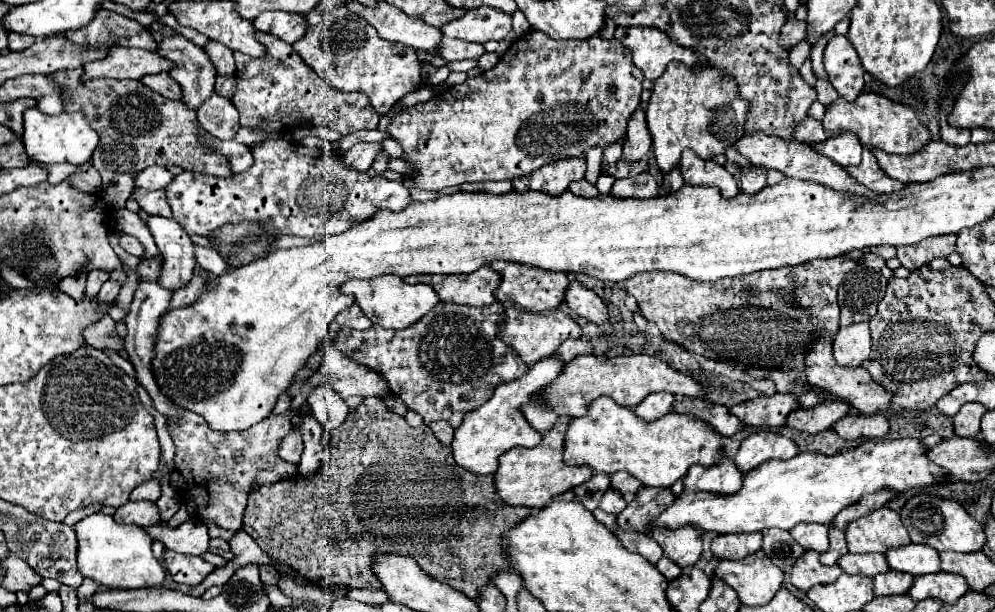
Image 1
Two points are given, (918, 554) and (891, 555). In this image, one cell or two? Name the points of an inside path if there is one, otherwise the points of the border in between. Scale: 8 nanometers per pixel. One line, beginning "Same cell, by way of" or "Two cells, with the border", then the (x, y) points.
Same cell, by way of (905, 555)

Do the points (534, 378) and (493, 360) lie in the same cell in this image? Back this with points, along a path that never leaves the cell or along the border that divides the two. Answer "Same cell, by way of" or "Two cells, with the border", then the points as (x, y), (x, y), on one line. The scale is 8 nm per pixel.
Two cells, with the border (464, 412), (474, 411), (476, 408), (482, 407), (491, 398), (491, 395), (493, 395), (499, 385), (521, 378), (530, 369), (530, 366)

